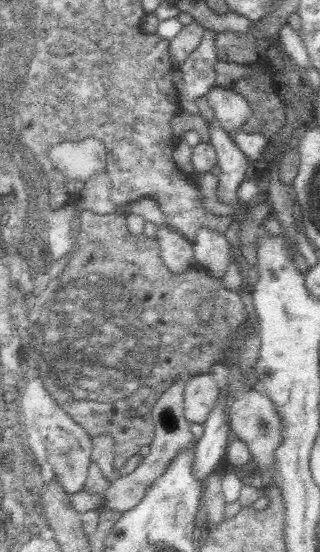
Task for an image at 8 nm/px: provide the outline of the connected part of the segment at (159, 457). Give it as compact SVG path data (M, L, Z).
M176 379L158 398L153 407L153 422L155 423L155 436L149 445L149 454L143 456L140 465L129 474L115 476L105 492L105 505L111 510L127 512L144 497L146 490L170 467L171 461L187 447L195 447L196 438L190 430L189 421L183 414L183 393L186 379Z

